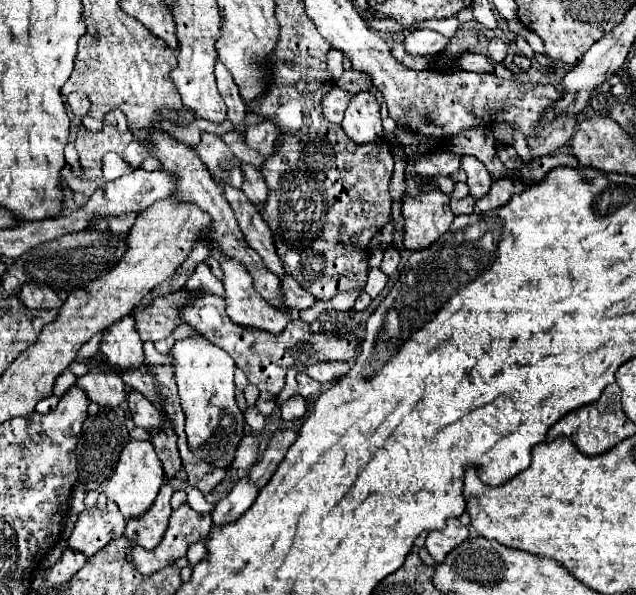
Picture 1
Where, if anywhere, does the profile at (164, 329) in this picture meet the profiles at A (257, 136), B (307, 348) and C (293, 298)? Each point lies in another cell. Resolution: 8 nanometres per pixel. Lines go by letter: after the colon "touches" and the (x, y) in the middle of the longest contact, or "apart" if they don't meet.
A: apart
B: touches (188, 304)
C: apart

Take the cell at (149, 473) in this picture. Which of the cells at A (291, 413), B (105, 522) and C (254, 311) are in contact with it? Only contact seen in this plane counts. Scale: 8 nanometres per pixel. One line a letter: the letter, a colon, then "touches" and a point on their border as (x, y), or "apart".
A: apart
B: touches (118, 508)
C: apart

